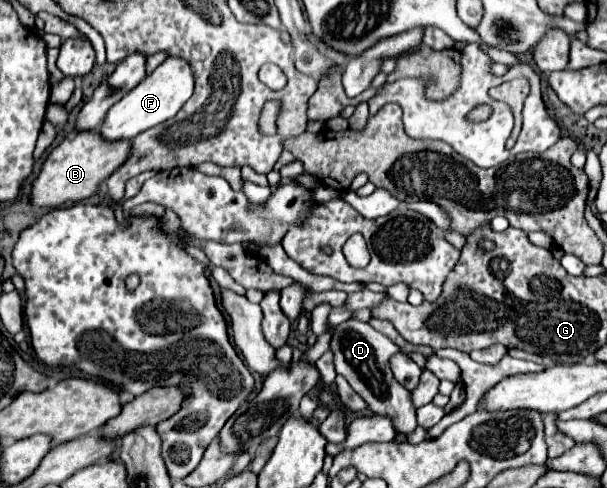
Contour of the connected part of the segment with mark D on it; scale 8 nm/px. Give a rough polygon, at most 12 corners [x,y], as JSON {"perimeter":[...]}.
{"perimeter":[[368,322],[332,328],[334,368],[372,414],[410,436],[416,408],[388,360],[400,348]]}

